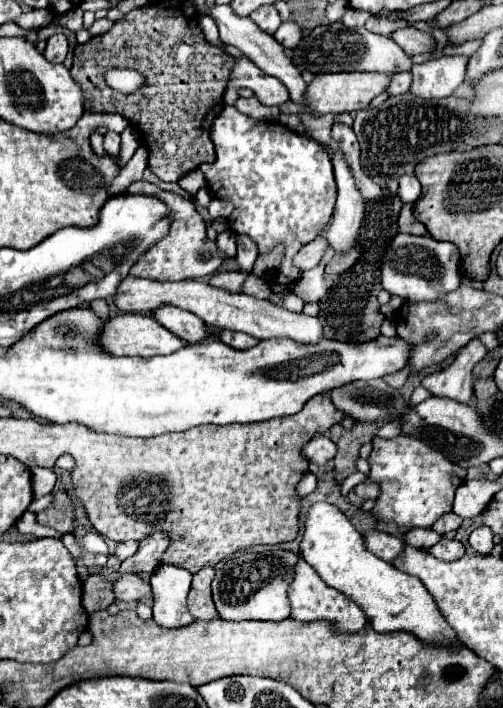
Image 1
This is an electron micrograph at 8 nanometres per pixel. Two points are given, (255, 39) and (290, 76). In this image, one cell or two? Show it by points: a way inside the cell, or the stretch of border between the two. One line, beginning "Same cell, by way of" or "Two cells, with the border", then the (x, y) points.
Same cell, by way of (268, 46)

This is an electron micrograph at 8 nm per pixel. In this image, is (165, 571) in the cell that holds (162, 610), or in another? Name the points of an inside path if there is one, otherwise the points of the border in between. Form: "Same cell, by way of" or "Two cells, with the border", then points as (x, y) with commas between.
Same cell, by way of (166, 591)

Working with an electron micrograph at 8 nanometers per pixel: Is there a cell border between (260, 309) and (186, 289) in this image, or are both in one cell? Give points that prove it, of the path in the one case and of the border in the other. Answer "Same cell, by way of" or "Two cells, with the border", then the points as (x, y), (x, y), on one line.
Same cell, by way of (250, 305)

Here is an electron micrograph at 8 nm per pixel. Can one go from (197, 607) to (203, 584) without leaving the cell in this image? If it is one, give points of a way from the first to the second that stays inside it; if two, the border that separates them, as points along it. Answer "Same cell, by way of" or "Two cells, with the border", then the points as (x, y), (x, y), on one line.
Same cell, by way of (202, 596)

